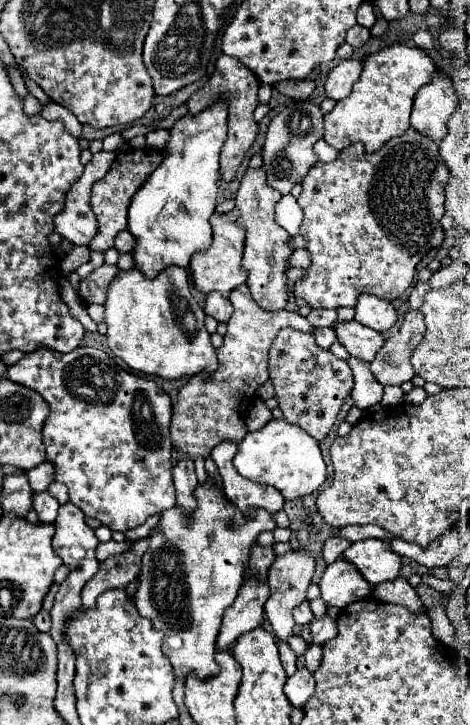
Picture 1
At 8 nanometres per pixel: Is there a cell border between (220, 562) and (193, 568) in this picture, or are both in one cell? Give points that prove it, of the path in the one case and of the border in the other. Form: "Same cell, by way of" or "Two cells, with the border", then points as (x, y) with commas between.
Same cell, by way of (218, 560)

